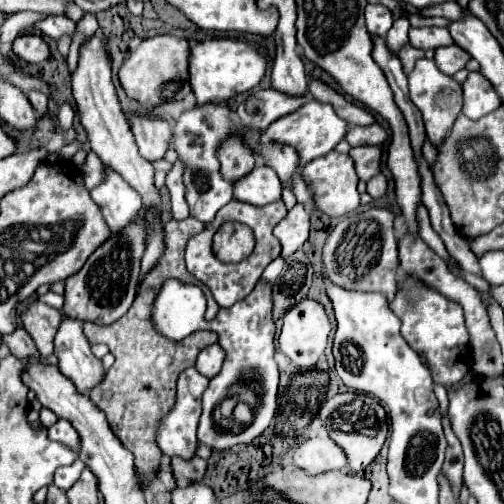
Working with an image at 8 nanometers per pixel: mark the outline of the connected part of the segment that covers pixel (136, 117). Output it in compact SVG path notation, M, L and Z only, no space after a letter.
M138 111L130 113L130 127L140 149L140 155L148 161L162 159L168 149L170 139L170 123L158 117L148 117Z

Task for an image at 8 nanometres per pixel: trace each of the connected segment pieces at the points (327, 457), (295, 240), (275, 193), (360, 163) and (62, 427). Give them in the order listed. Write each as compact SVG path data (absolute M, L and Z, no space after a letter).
M314 437L300 443L294 453L294 465L310 475L318 475L332 469L342 469L348 465L344 449L338 447L330 437Z
M296 203L288 211L288 215L274 227L274 235L282 245L282 255L292 255L298 249L302 249L302 245L308 239L308 231L310 231L310 215L304 209L304 205Z
M256 165L252 175L246 175L234 183L234 197L244 203L262 207L282 199L282 185L276 171L264 165Z
M352 147L350 155L356 165L356 173L362 181L370 181L380 173L382 165L382 147Z
M58 419L54 425L50 425L48 427L48 437L52 441L68 445L70 449L78 449L78 445L80 445L80 437L78 437L76 429L66 419Z

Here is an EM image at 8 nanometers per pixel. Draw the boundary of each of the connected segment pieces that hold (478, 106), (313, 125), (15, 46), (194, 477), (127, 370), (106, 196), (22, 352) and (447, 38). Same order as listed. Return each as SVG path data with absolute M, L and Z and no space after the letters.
M470 73L468 79L462 83L462 89L464 89L462 113L470 119L480 119L502 105L492 83L480 73Z
M316 99L308 101L306 105L302 105L298 111L284 115L280 119L276 119L262 135L262 141L280 141L280 143L288 143L292 147L296 147L296 151L300 153L300 161L306 165L316 157L328 155L328 151L332 151L346 135L348 131L348 123L344 123L344 119L340 119L336 115L336 111L332 109L332 105L328 103L320 103Z
M24 33L24 35L18 35L12 43L12 51L26 63L36 63L36 65L42 65L46 63L46 59L50 57L50 51L48 51L48 45L46 41L40 37L40 35L34 35L34 33Z
M192 457L192 459L172 459L172 473L180 481L202 481L204 477L204 459Z
M188 217L184 221L168 221L164 223L164 255L160 257L160 263L148 271L144 281L140 283L140 291L130 307L130 311L110 325L98 325L98 323L84 323L84 333L90 343L106 343L110 347L110 353L116 357L112 369L106 373L104 383L96 387L96 391L90 391L90 399L104 411L110 429L114 435L124 443L126 449L130 449L136 457L134 465L138 475L154 477L160 465L160 449L156 445L156 425L158 419L170 411L176 397L176 379L178 375L196 363L196 355L214 343L218 343L218 335L208 330L199 330L190 334L186 339L172 343L164 337L156 337L156 333L150 327L150 303L154 301L154 295L158 293L162 281L166 277L176 277L184 283L196 283L207 298L207 310L205 319L211 320L220 309L213 298L210 289L196 281L194 275L188 273L184 263L184 247L186 241L194 235L198 235L204 229L204 223Z
M108 165L104 167L106 167L106 177L102 179L100 185L90 189L90 195L102 209L104 221L108 223L112 233L118 233L130 221L134 221L138 211L142 209L140 193L132 185L124 183L124 179L120 179L120 175L112 171L112 167Z
M16 327L16 331L12 335L4 335L2 345L6 345L10 349L10 353L16 355L18 359L26 359L26 357L36 357L38 359L40 357L32 337L22 327Z
M410 27L410 43L416 49L430 51L444 45L452 45L454 39L446 27L422 27L422 29Z

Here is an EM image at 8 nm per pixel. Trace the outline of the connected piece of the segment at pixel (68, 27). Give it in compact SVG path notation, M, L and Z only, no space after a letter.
M46 17L34 23L34 31L40 31L42 35L48 35L50 39L58 41L60 37L76 35L76 23L68 17Z

